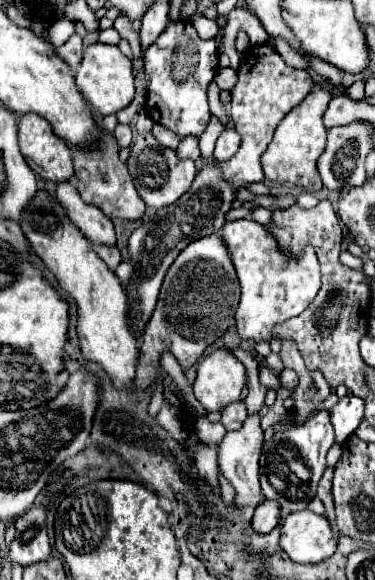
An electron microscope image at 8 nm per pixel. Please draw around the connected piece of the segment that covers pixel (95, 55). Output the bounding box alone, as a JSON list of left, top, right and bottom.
[76,43,134,115]

